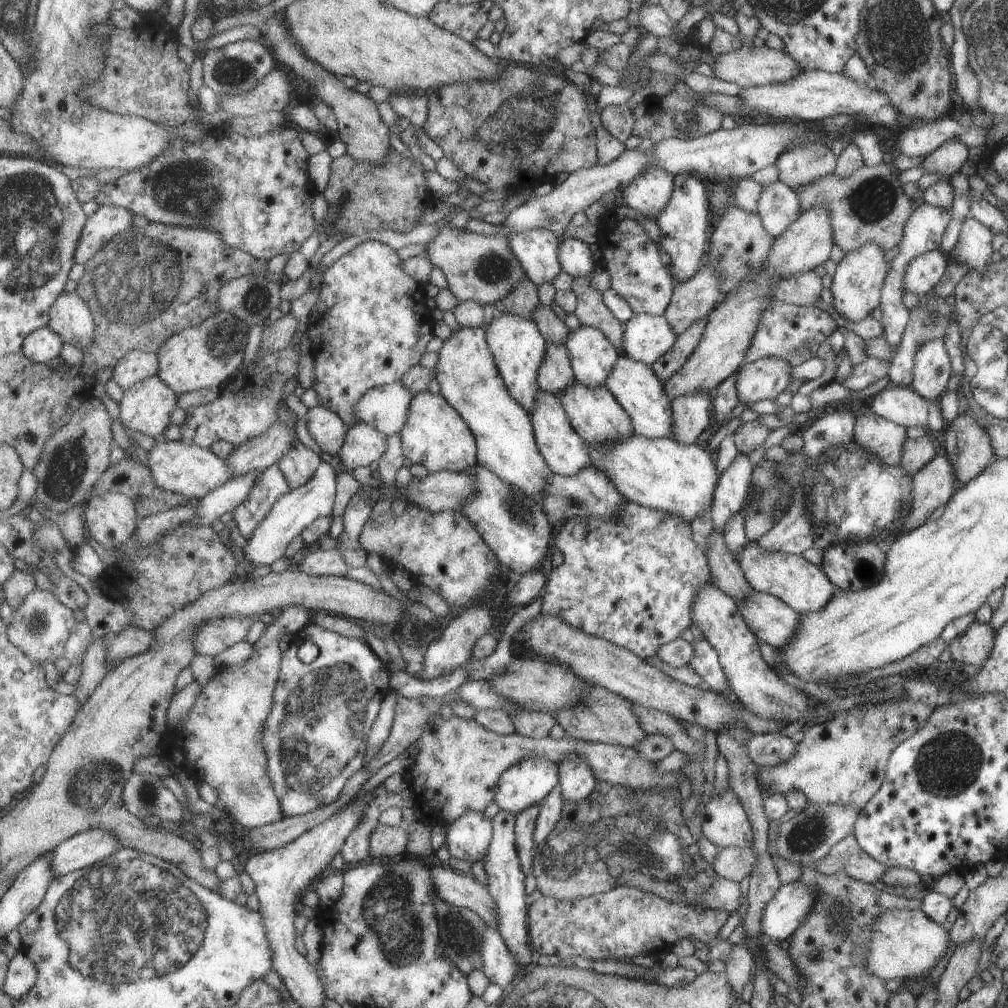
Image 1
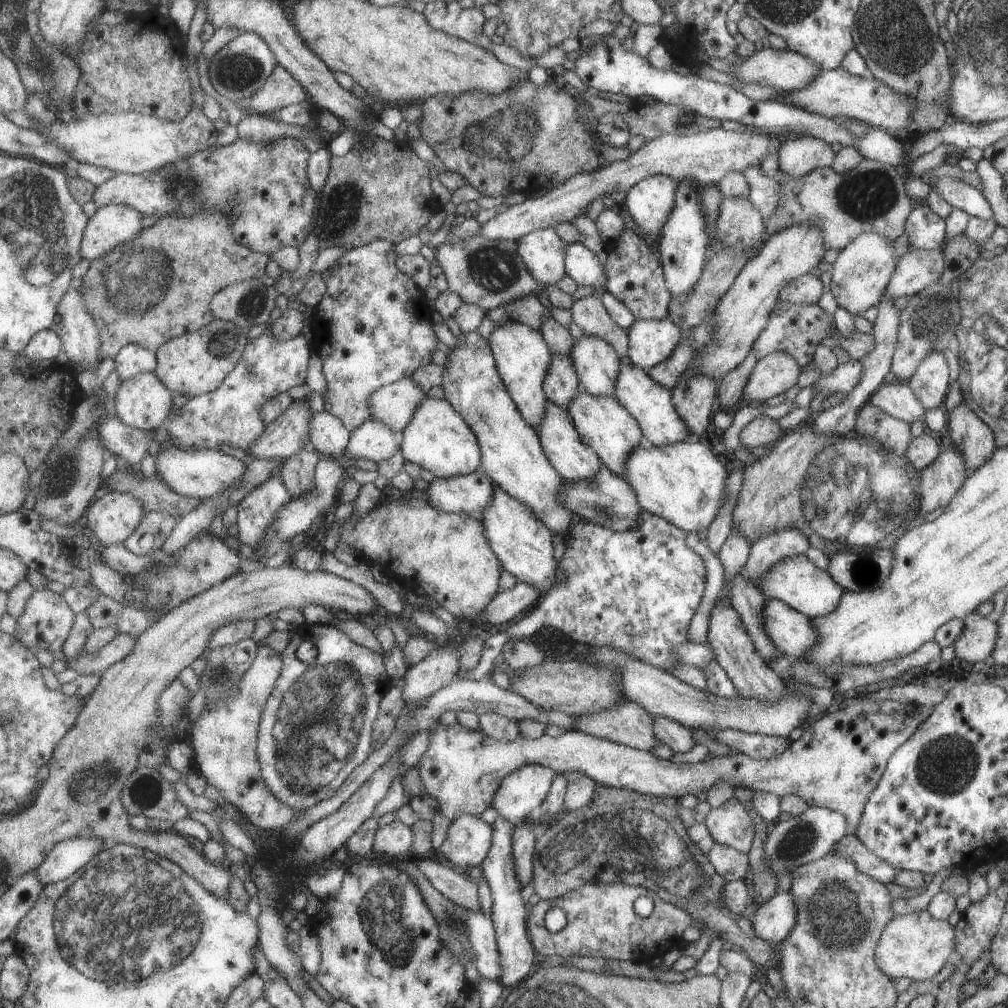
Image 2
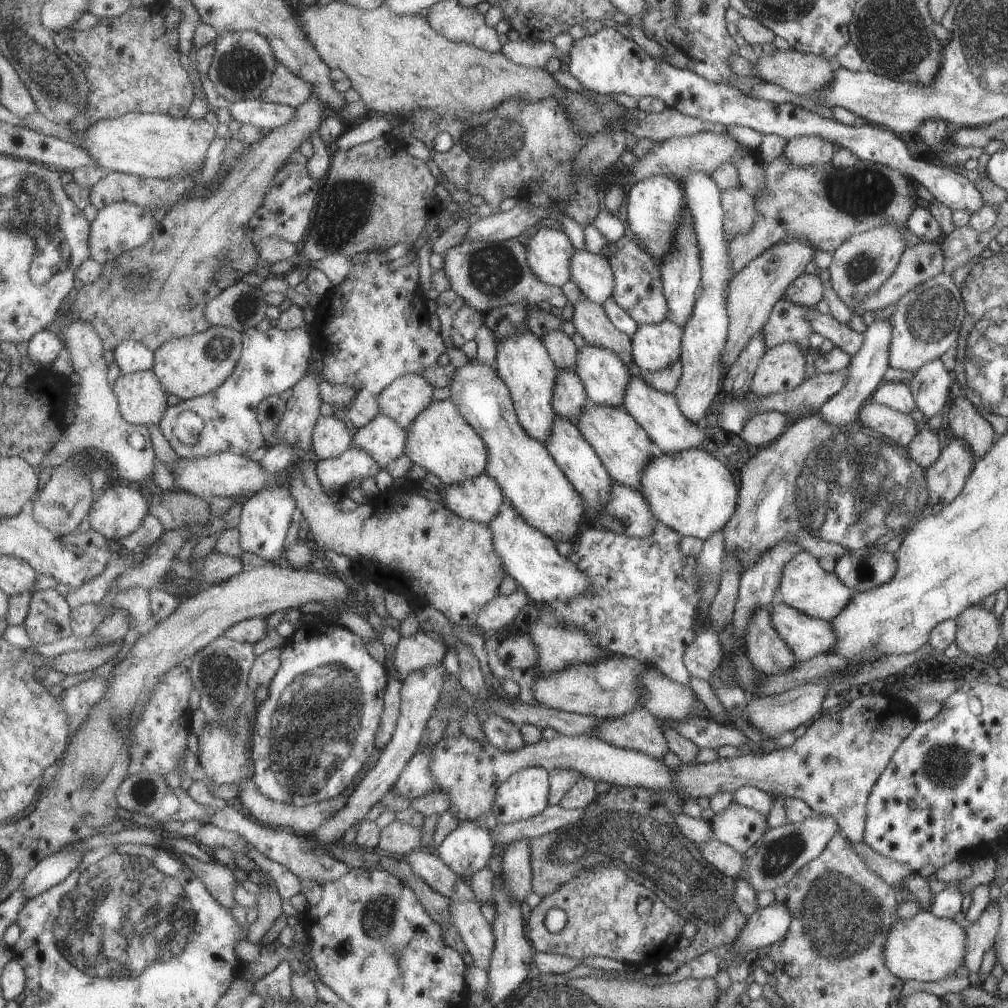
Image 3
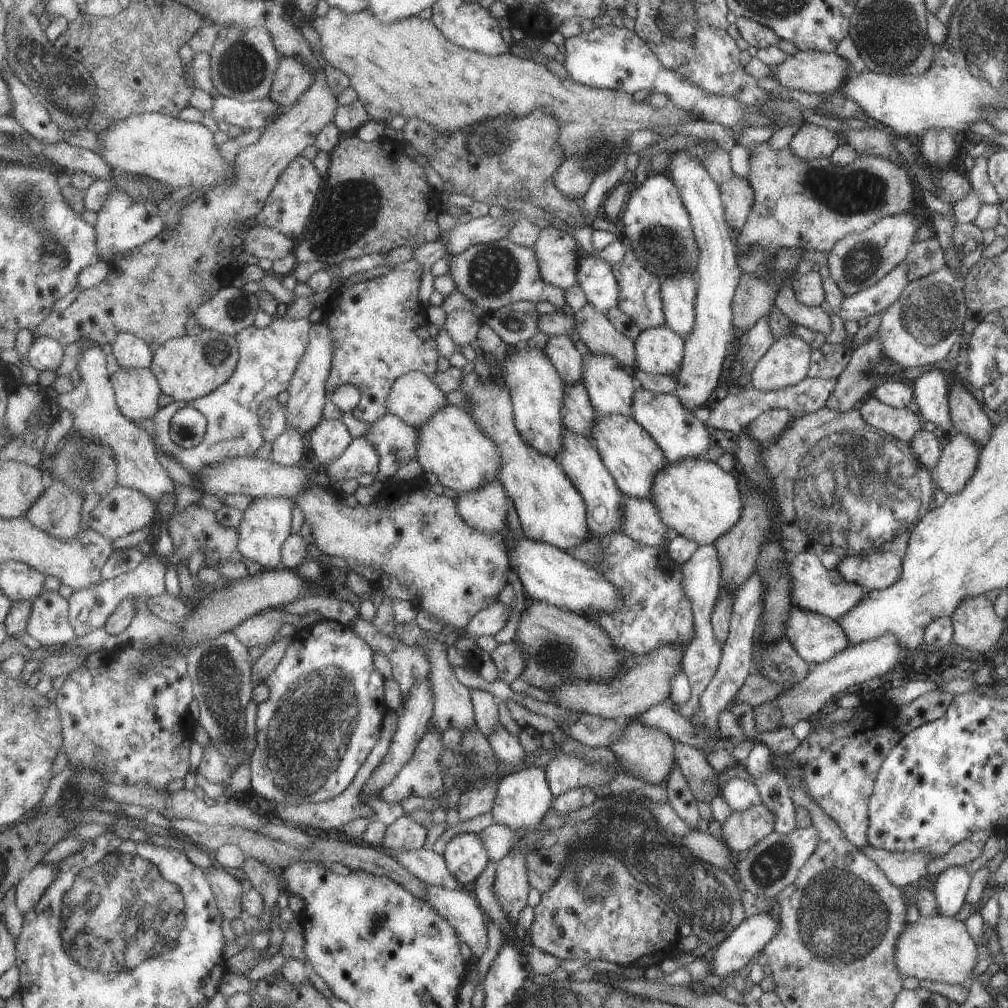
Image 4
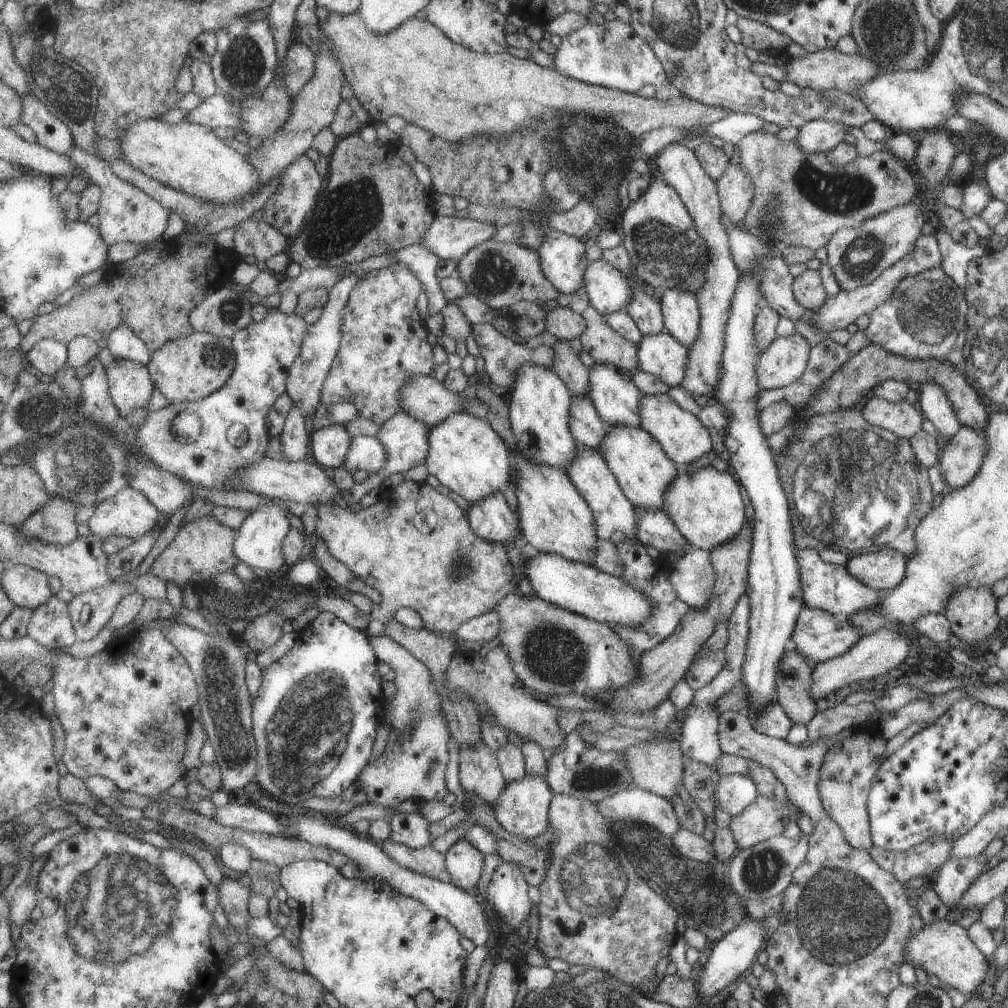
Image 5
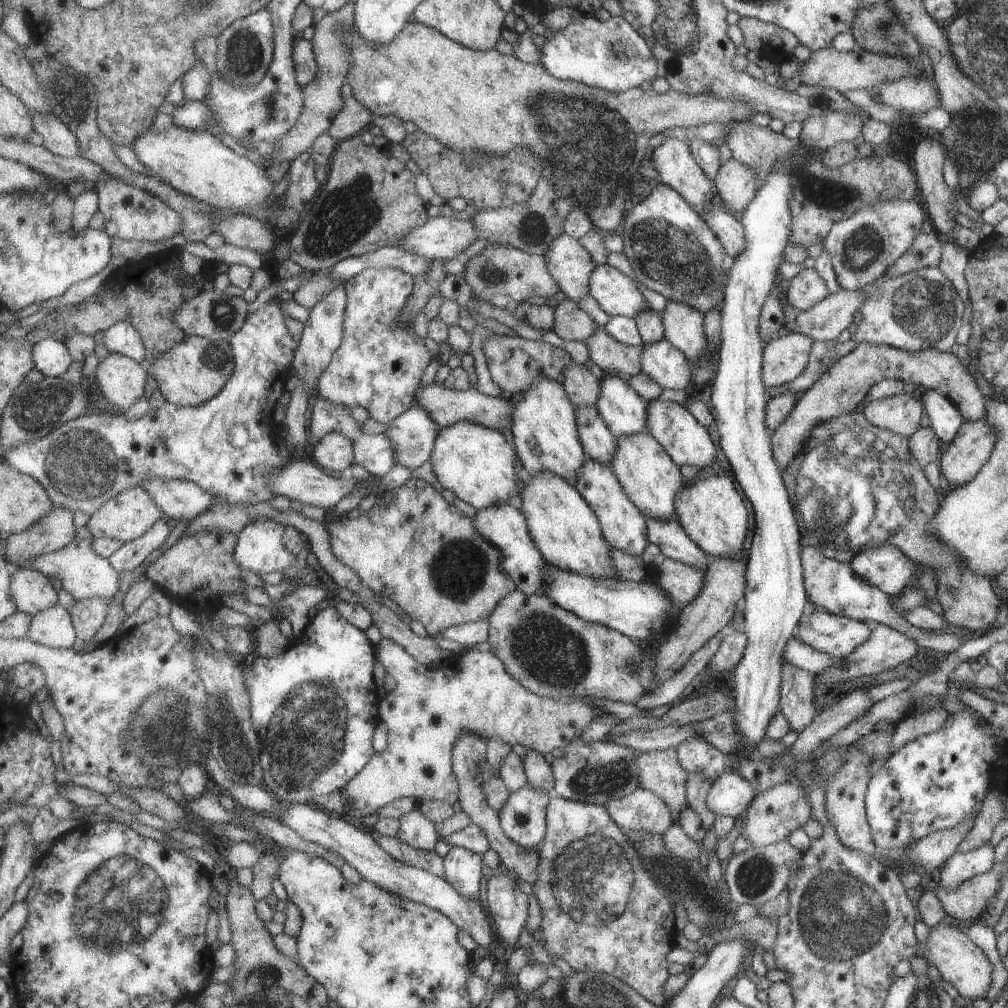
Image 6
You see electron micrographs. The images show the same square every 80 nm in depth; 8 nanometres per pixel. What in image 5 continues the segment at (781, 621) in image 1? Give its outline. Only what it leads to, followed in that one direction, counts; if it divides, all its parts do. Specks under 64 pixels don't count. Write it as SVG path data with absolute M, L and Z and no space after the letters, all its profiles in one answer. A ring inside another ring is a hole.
M807 607L806 610L802 610L797 620L797 627L793 632L791 641L794 643L794 649L797 653L814 660L814 662L818 660L820 663L836 658L836 656L842 656L863 636L864 630L852 626L846 618L836 618L828 612Z

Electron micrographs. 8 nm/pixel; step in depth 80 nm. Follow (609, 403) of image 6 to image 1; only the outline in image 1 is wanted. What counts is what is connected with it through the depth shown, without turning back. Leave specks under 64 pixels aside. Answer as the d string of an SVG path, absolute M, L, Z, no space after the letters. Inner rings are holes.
M580 325L565 340L575 380L586 386L605 384L621 350L598 327Z

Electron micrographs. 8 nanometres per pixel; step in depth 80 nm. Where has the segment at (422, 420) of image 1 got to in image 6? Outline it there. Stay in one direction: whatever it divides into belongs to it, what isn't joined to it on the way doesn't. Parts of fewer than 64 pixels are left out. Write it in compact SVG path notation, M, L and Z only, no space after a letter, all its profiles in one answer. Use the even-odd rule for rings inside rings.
M458 422L456 426L442 430L433 460L442 485L479 511L510 504L514 496L523 493L526 478L515 472L516 451L498 430L490 430L474 422Z

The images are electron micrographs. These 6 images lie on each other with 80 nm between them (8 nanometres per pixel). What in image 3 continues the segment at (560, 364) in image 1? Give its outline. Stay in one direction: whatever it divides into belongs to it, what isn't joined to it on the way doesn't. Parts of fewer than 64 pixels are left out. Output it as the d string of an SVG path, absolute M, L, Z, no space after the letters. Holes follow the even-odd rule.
M557 369L557 381L553 388L553 409L577 424L581 410L589 404L582 379L570 369Z

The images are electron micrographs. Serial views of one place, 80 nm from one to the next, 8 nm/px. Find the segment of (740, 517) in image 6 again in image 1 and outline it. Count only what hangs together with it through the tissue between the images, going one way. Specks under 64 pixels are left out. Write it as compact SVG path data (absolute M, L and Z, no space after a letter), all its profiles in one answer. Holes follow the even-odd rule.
M630 435L603 445L589 445L592 466L608 477L628 501L682 515L687 521L700 516L713 503L719 476L710 454L701 444L685 445L670 437L649 439Z

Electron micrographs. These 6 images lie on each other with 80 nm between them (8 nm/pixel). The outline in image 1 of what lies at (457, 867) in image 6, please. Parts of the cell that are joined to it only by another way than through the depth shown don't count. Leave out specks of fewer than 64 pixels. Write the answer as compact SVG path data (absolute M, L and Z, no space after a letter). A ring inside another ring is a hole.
M470 811L450 824L447 845L454 858L475 864L486 858L492 838L493 819L480 811Z

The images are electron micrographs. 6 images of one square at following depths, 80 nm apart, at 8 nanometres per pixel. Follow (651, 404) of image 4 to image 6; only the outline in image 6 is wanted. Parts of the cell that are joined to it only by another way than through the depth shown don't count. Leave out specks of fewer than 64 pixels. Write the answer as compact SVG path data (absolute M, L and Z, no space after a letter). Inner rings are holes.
M658 399L649 403L649 434L665 448L674 463L696 466L702 470L714 458L714 442L708 430L694 418L692 412L676 402L662 402Z

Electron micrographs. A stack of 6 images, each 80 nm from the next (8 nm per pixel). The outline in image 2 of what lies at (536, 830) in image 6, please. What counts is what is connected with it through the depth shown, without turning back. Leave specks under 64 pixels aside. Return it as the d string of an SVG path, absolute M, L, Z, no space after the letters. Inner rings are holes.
M537 764L513 770L501 782L492 805L514 826L522 823L545 802L556 776L555 770Z

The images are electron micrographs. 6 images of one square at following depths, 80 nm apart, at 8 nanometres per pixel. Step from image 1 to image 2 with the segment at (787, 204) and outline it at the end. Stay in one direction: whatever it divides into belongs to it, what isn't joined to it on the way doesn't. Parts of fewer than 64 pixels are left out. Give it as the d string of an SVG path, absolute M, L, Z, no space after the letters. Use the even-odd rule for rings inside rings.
M760 166L750 167L742 173L749 184L749 201L761 212L764 221L769 221L781 202L781 186L776 178L762 175Z

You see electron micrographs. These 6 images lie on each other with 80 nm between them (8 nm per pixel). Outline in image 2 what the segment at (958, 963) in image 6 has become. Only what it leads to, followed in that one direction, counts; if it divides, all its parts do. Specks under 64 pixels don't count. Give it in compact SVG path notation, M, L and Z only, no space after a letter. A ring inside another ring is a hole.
M928 910L894 915L877 944L877 967L893 979L904 976L916 981L931 980L947 964L953 950L956 950L956 936L954 926L947 920L935 919Z

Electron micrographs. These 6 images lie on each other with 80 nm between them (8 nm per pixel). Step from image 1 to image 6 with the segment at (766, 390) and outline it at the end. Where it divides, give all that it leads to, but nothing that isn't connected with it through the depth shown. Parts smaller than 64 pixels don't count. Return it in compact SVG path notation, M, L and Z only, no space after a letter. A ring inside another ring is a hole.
M804 334L773 338L765 349L766 387L783 386L795 380L808 366L812 346L814 340Z

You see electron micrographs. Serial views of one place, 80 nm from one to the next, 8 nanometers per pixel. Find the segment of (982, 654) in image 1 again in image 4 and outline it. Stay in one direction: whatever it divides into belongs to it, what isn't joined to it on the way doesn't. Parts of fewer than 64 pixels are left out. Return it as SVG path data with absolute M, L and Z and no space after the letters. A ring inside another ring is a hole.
M982 594L973 598L966 598L966 601L963 601L958 609L953 611L950 618L955 632L952 643L960 651L967 649L984 653L998 642L998 638L1004 632L1004 626L1002 626L1004 622L994 614L992 601L988 600L986 596L982 596Z

